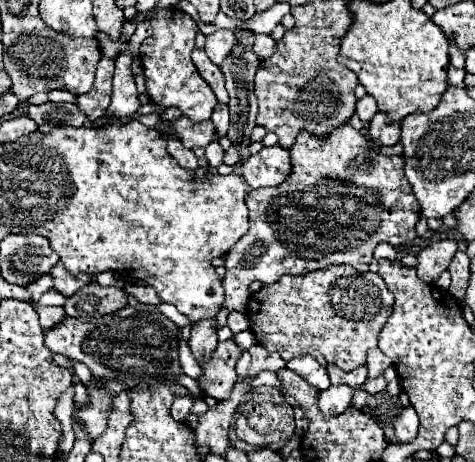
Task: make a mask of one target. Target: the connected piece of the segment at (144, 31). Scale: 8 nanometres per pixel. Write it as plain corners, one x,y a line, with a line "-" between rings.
139,24
135,34
131,36
127,52
121,52
115,58
115,76
113,76
113,94
111,94
111,104
107,108
107,118
125,118
131,116
139,110
139,92
135,88
135,80
131,74
131,62
133,58
139,56
139,46
141,42
151,36
151,24

